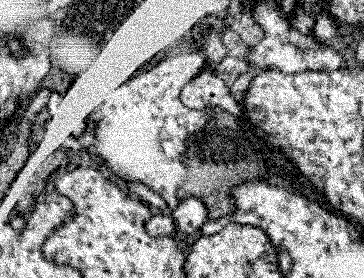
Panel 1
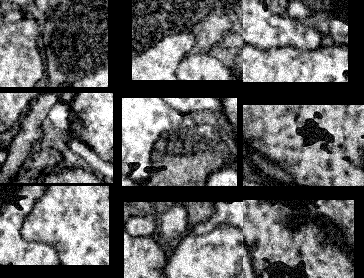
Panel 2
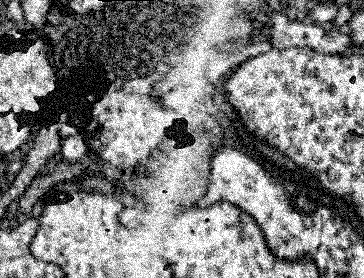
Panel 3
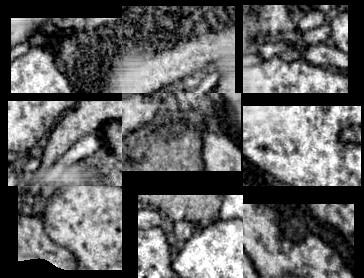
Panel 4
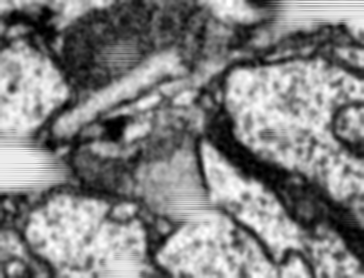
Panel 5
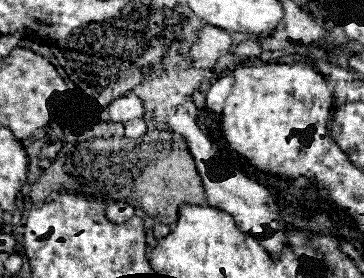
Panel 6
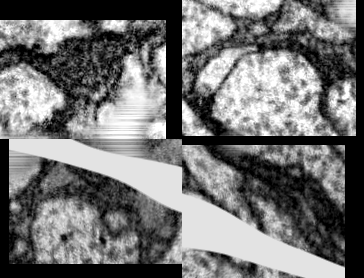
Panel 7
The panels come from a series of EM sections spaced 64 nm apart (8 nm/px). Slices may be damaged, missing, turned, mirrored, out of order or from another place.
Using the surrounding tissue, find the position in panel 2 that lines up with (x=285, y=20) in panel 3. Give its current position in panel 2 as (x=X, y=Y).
(x=267, y=16)

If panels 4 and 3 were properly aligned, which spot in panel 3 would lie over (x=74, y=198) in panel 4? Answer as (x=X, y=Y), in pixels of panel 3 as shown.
(x=55, y=213)

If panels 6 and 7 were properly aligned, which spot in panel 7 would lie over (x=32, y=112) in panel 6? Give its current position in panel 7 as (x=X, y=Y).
(x=22, y=113)

